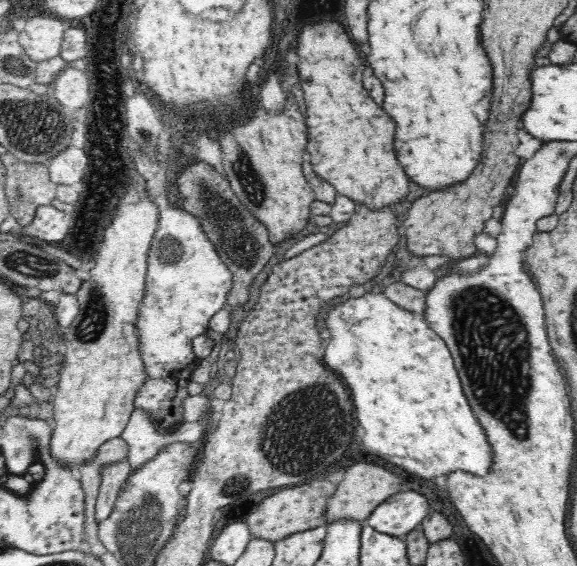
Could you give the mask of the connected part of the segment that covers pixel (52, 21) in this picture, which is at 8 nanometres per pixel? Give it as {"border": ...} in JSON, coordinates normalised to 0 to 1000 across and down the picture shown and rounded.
{"border":[[[59,28],[49,34],[42,53],[31,58],[31,74],[55,108],[69,111],[106,97],[116,49],[116,37],[107,32]]]}

